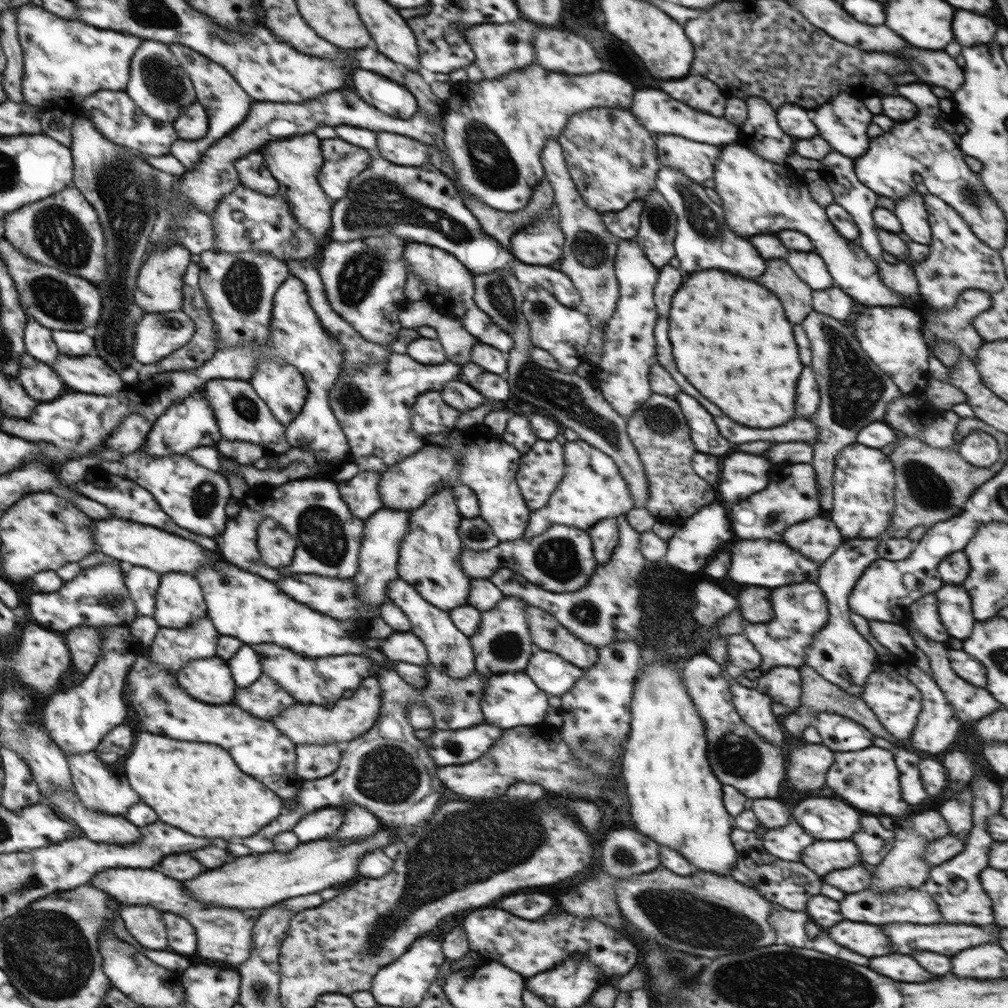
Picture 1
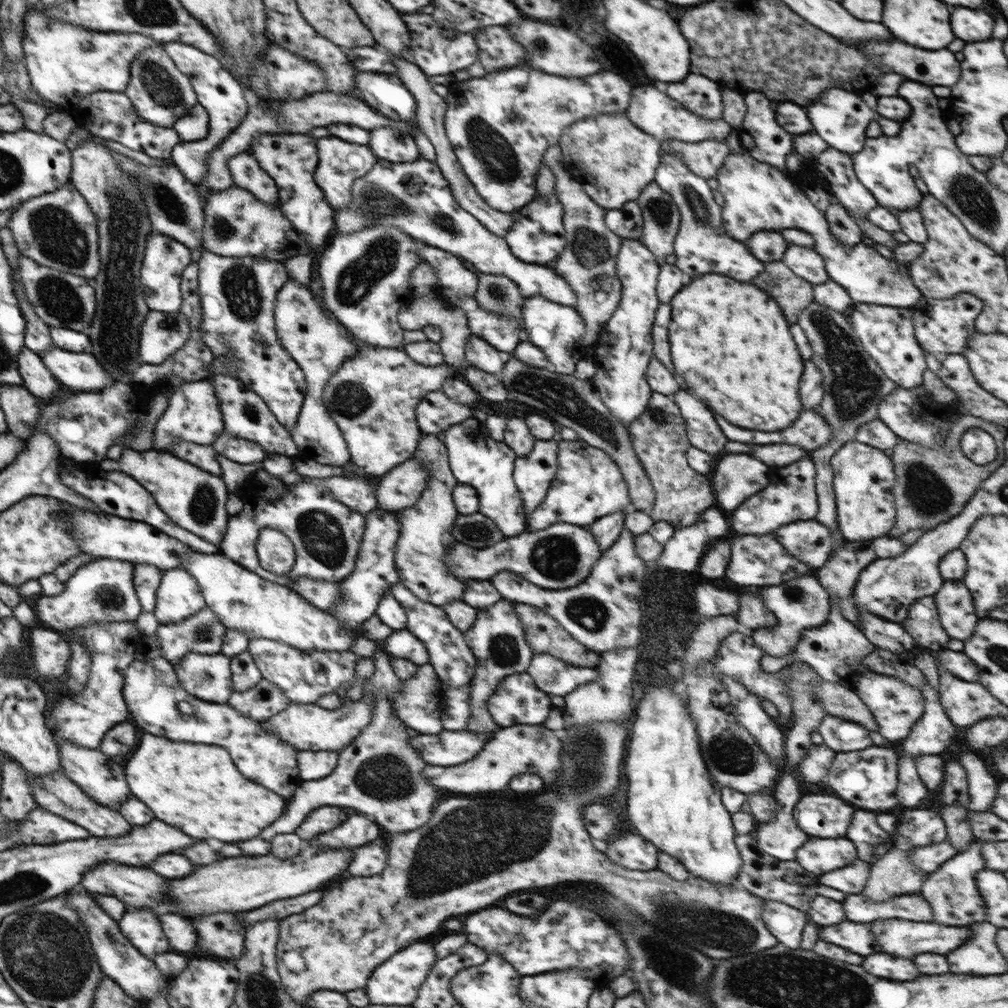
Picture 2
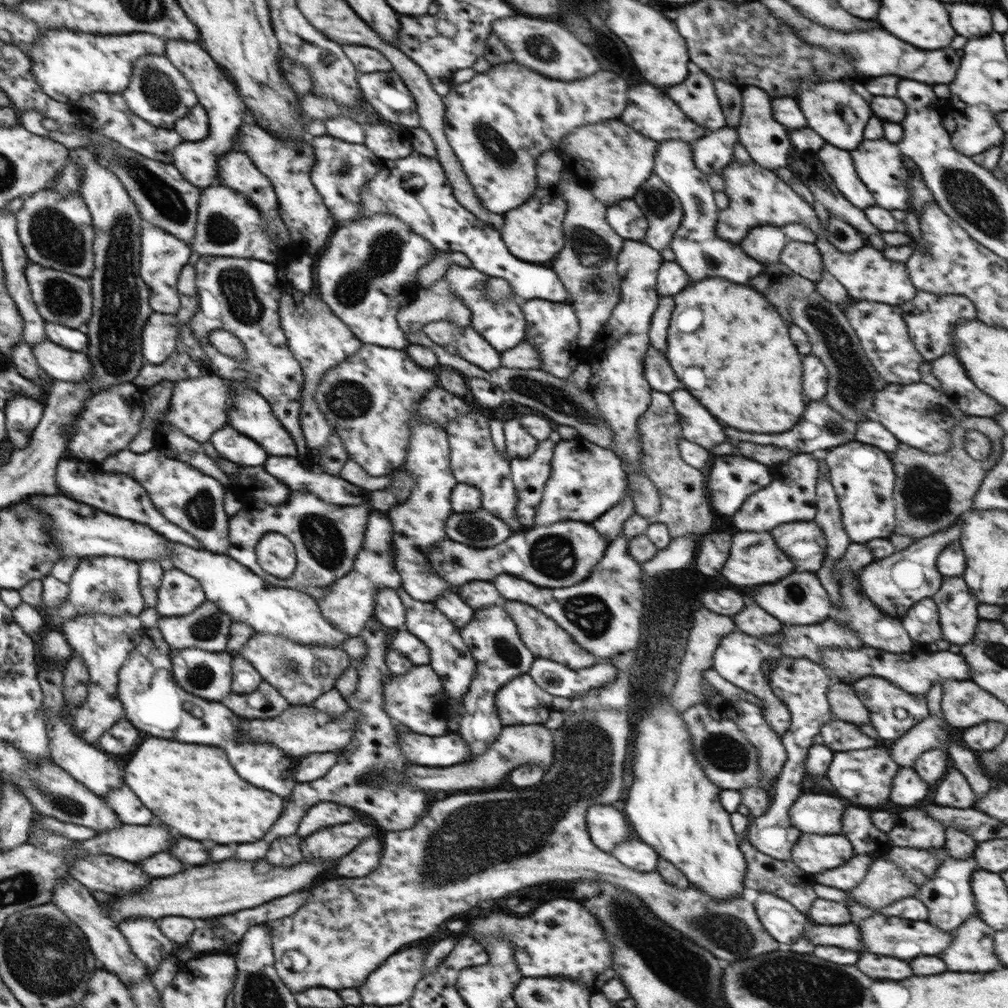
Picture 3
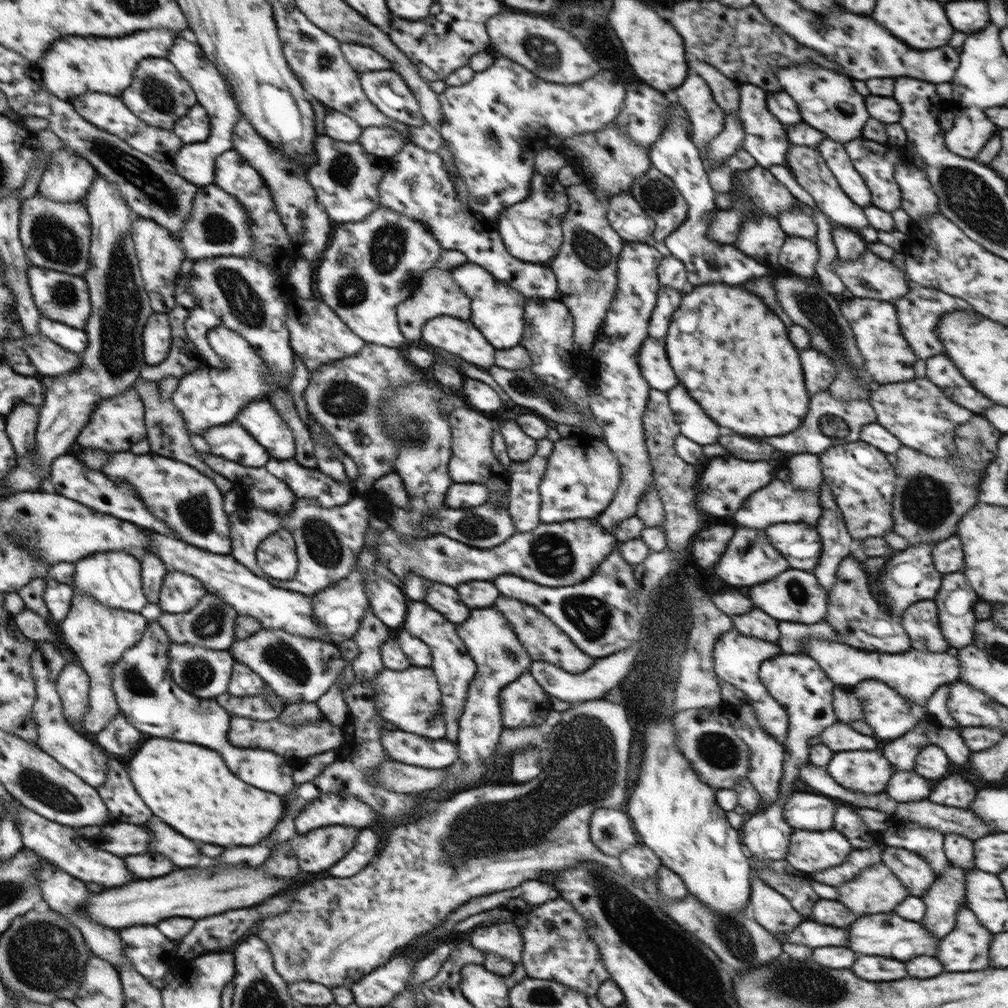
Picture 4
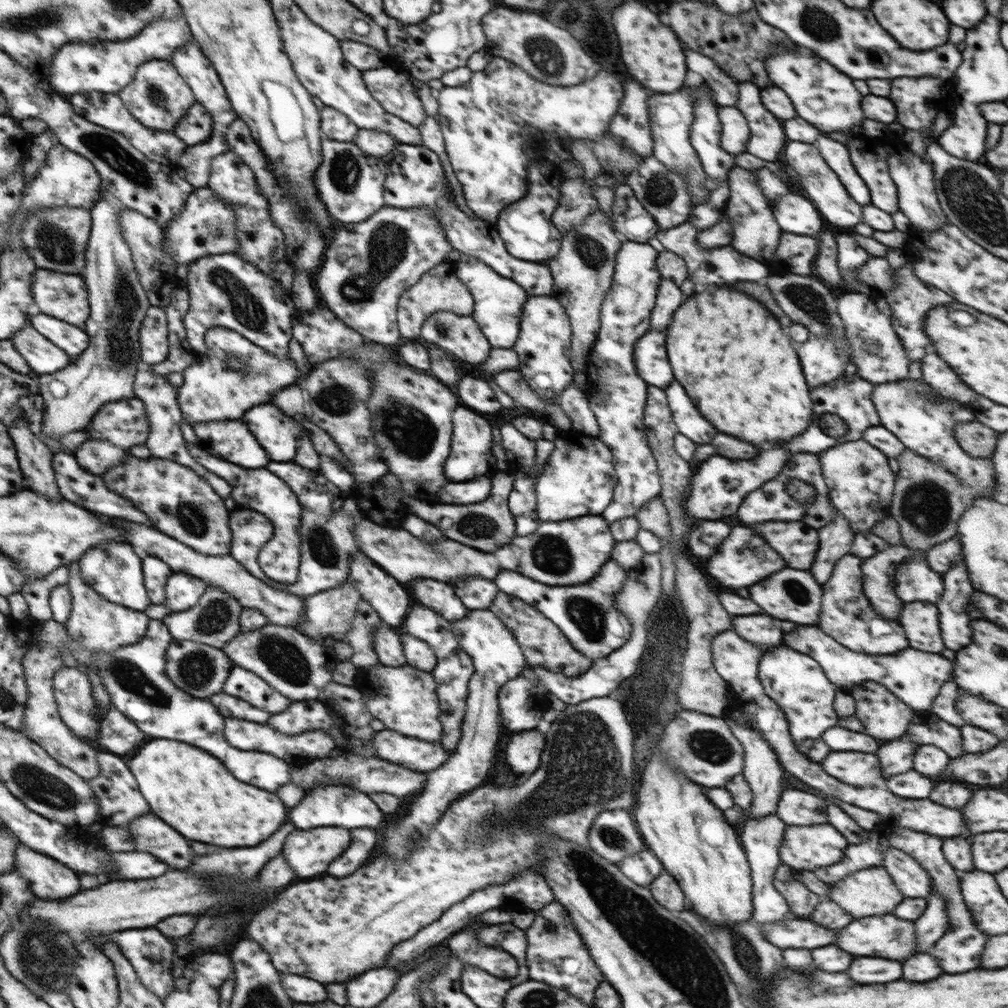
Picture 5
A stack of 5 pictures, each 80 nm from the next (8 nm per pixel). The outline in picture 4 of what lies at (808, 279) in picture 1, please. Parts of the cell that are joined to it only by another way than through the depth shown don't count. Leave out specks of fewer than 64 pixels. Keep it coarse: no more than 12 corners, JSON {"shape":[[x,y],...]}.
{"shape":[[788,236],[778,264],[800,278],[816,278],[813,240]]}

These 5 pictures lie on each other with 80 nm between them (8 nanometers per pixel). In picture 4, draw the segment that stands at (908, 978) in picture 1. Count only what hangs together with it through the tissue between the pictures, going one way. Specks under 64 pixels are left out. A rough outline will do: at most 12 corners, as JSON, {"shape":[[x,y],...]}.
{"shape":[[860,956],[852,972],[870,982],[906,978],[902,962]]}

